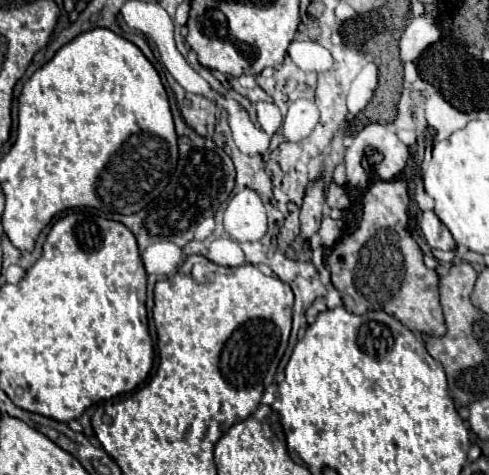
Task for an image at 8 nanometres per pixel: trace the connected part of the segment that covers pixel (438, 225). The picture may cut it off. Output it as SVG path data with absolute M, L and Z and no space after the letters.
M425 211L421 219L421 229L423 235L429 243L431 249L441 249L441 251L453 251L457 247L455 239L451 237L449 229L439 221L439 217L433 211Z

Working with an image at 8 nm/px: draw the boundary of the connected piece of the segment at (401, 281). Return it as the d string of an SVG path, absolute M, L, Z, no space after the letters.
M403 179L395 181L371 181L369 189L363 195L363 217L359 227L343 235L327 255L327 265L331 271L331 281L335 289L341 293L343 305L353 313L365 313L365 311L385 311L393 317L397 317L403 325L407 325L413 333L427 333L433 337L445 335L445 321L439 305L439 275L435 269L427 269L423 263L423 253L419 245L413 241L411 233L407 231L409 215L409 193L407 183Z

